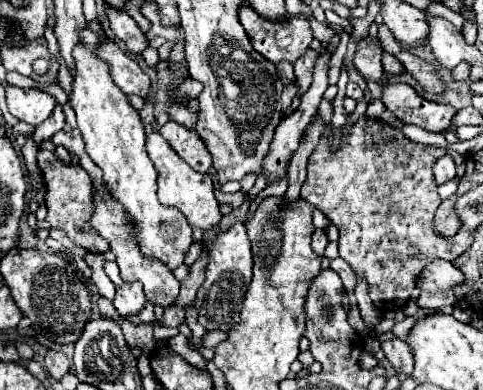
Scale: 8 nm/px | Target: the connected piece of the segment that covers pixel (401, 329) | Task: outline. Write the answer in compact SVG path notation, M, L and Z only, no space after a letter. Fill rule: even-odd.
M420 309L415 316L406 317L403 321L396 323L392 328L392 333L399 339L405 341L409 330L415 325L415 322L417 322L421 316L429 314L429 312L433 312L433 310Z

